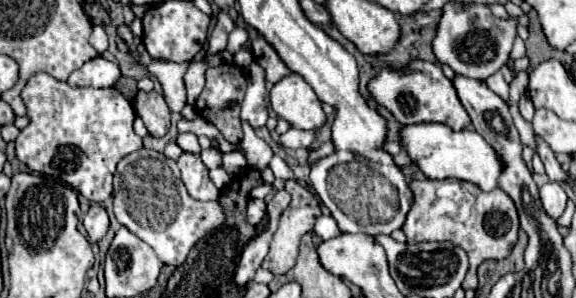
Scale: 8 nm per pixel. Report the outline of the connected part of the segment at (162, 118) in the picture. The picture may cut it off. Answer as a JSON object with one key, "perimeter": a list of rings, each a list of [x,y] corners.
{"perimeter":[[[139,90],[135,96],[135,110],[137,110],[139,118],[145,122],[151,136],[167,134],[171,110],[161,94]]]}

